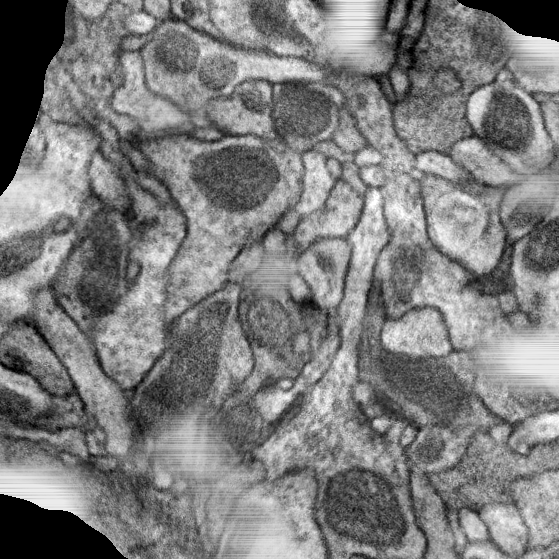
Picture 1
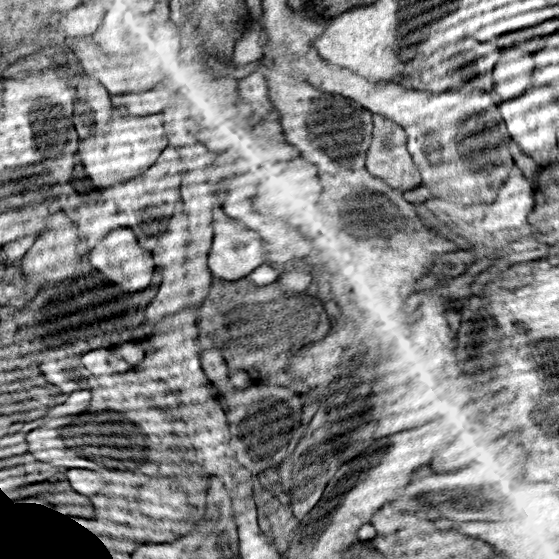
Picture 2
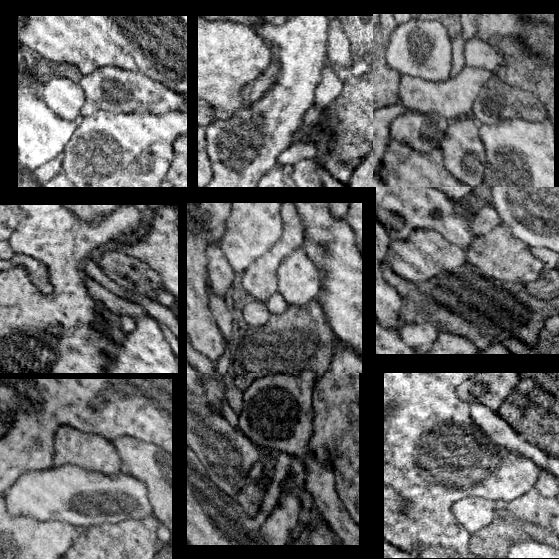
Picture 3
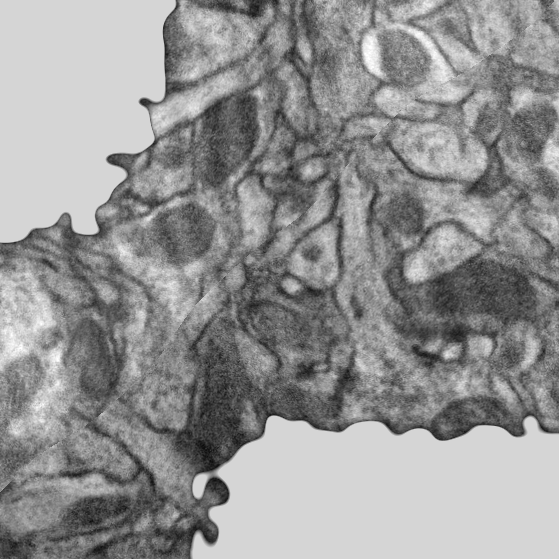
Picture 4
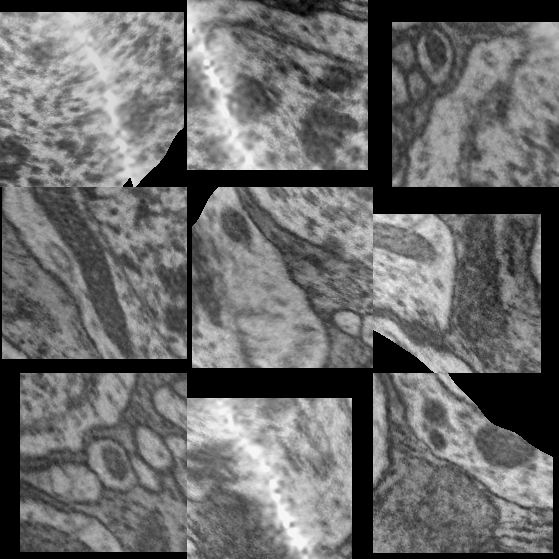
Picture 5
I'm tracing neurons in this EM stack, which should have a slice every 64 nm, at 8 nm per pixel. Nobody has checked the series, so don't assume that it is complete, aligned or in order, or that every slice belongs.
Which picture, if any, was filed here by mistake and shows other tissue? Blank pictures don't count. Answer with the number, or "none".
5

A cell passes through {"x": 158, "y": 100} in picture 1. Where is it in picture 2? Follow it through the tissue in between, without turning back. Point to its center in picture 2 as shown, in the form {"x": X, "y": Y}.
{"x": 502, "y": 232}

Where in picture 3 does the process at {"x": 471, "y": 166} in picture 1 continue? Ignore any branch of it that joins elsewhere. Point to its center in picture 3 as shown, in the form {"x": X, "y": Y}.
{"x": 449, "y": 100}

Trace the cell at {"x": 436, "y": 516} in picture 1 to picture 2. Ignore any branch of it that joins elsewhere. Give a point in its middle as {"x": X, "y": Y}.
{"x": 11, "y": 446}

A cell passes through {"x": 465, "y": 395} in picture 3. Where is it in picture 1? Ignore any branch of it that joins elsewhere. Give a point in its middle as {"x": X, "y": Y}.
{"x": 437, "y": 448}

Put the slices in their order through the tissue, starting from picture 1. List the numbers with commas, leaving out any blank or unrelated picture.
1, 4, 2, 3

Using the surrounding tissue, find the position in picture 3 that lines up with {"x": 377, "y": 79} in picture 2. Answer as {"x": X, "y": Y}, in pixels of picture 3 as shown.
{"x": 202, "y": 94}

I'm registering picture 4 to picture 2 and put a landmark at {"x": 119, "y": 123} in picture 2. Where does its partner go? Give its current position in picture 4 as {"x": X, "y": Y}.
{"x": 447, "y": 130}

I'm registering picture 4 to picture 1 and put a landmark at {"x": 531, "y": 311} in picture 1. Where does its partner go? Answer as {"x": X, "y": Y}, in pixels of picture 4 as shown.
{"x": 541, "y": 186}

